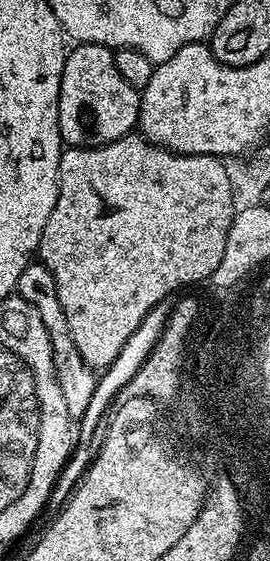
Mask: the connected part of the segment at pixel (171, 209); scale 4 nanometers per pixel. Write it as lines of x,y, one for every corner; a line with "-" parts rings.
131,133
111,143
66,147
63,150
58,166
56,205
44,225
44,233
38,242
36,255
40,262
54,274
56,297
60,297
64,317
68,317
68,329
72,333
72,341
76,341
76,349
80,349
80,357
84,357
88,366
95,369
110,367
123,349
125,341
136,332
137,326
154,305
181,292
181,287
186,287
189,283
198,283
201,279
209,280
213,276
216,265
220,265
220,257
224,257
228,229
232,225
235,214
232,190
228,175
225,173
225,162
217,155
177,155
166,147
157,147
138,133

